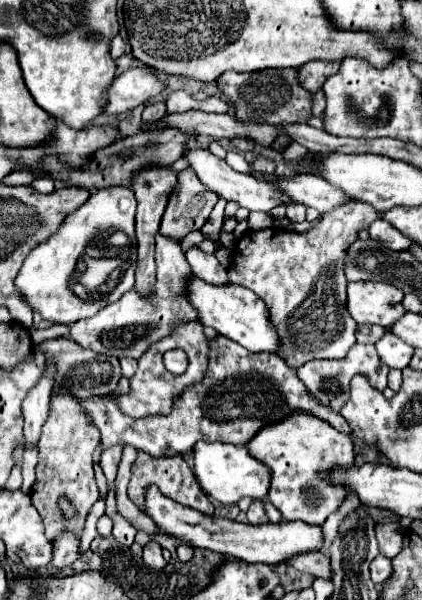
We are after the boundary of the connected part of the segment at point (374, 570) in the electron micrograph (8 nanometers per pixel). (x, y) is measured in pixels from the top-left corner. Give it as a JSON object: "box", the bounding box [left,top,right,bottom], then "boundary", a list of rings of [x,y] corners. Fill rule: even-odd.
{"box":[371,555,393,583],"boundary":[[[379,555],[379,557],[371,563],[371,579],[373,579],[375,583],[387,581],[387,579],[391,577],[391,573],[393,573],[393,569],[391,569],[391,561],[389,561],[387,557]]]}

